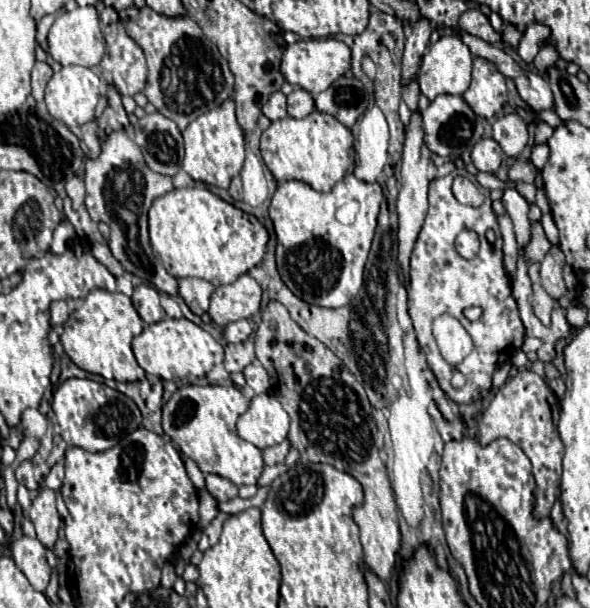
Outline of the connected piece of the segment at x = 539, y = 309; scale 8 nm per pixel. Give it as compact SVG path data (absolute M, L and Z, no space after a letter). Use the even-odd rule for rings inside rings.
M539 285L539 291L533 291L533 311L539 317L543 325L551 323L551 311L553 311L553 299L547 295L547 291Z

